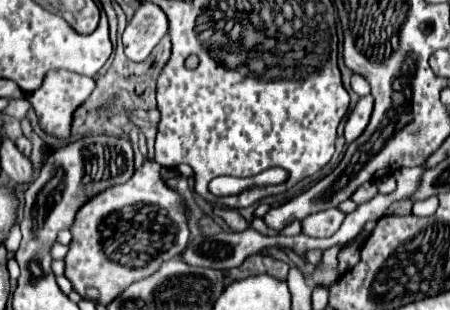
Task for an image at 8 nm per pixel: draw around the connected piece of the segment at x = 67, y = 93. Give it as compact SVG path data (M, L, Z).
M50 71L48 77L44 79L42 87L32 93L26 93L26 99L32 103L32 107L38 115L40 129L52 137L64 139L64 135L70 133L70 119L72 119L74 109L80 103L84 103L92 91L94 91L94 79L90 79L90 77L70 73L70 71Z

